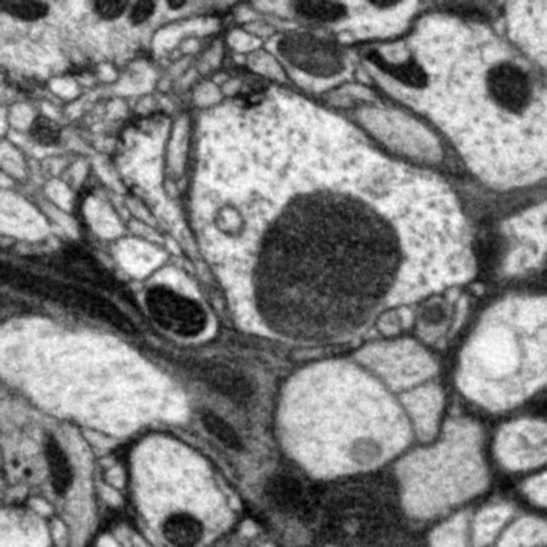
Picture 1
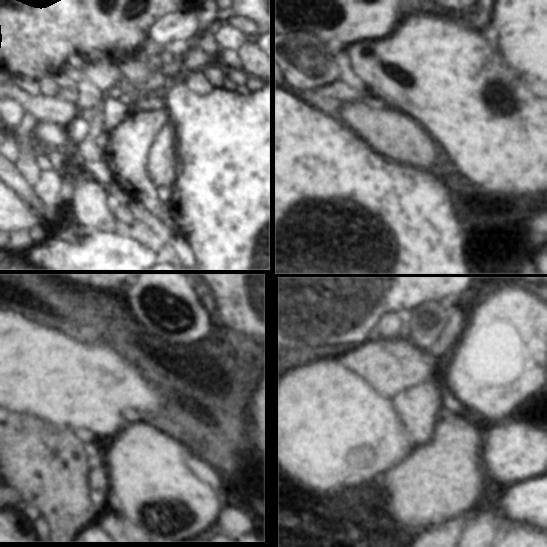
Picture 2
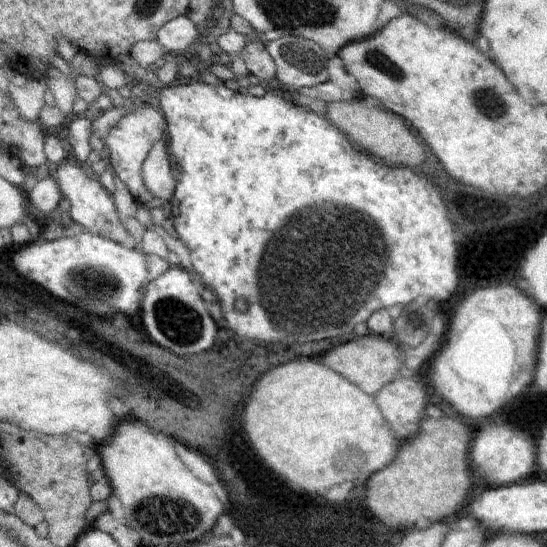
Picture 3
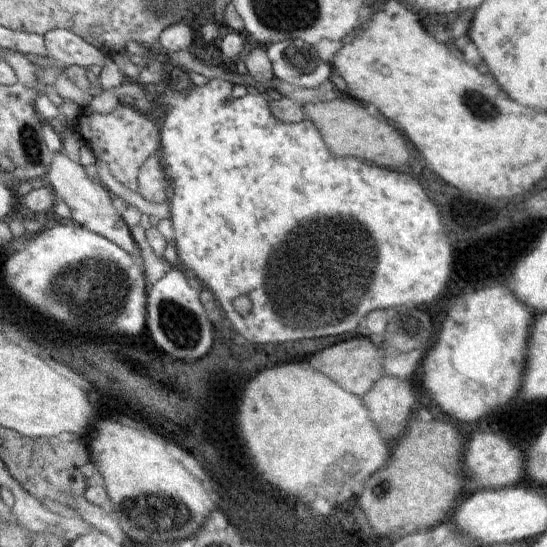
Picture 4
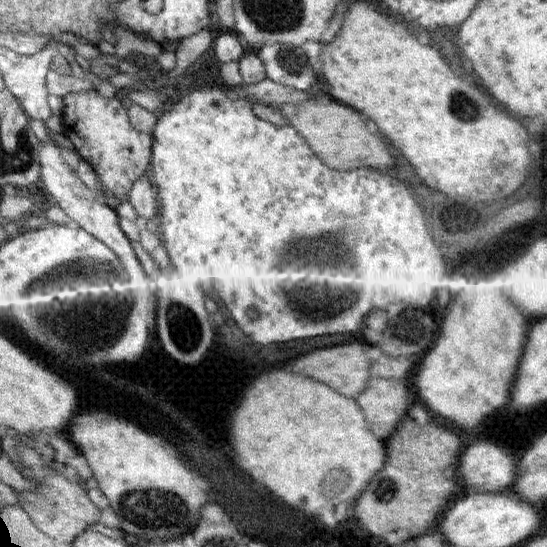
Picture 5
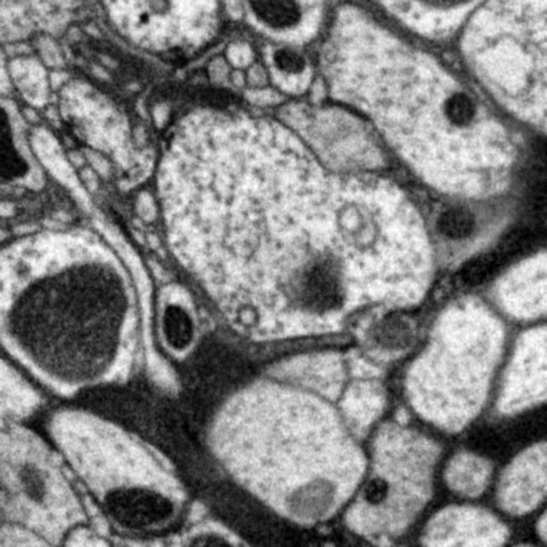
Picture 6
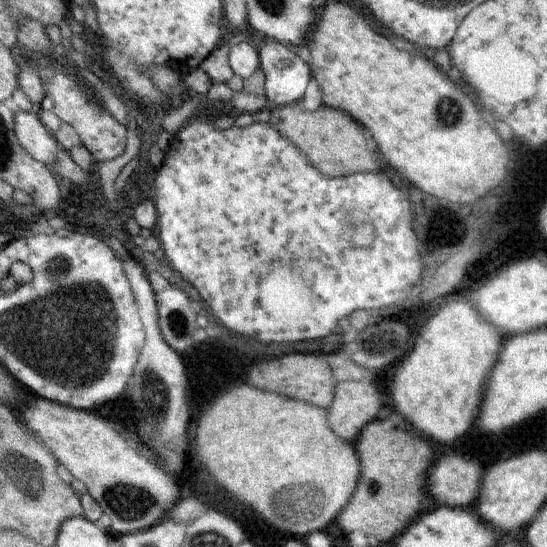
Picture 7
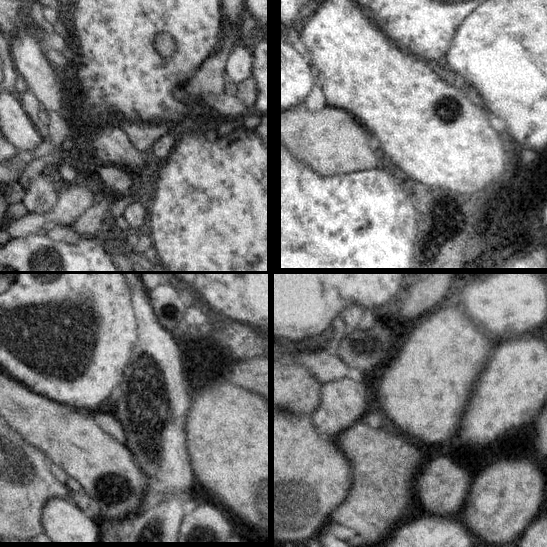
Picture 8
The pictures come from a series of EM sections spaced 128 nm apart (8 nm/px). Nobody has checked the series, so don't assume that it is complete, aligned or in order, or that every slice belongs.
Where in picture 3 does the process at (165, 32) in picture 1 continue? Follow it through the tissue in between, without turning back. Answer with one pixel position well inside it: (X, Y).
(177, 35)

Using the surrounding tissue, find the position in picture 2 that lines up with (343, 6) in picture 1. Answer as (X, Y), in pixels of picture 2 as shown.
(344, 6)

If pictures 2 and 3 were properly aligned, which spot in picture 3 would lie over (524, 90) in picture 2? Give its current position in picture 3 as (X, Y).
(523, 90)

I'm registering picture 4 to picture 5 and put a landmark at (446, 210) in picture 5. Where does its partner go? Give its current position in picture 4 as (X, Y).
(452, 209)

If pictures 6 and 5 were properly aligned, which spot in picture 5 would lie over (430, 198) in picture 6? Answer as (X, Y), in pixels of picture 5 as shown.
(424, 199)

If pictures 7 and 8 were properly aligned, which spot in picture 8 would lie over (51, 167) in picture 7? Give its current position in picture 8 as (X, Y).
(44, 164)

